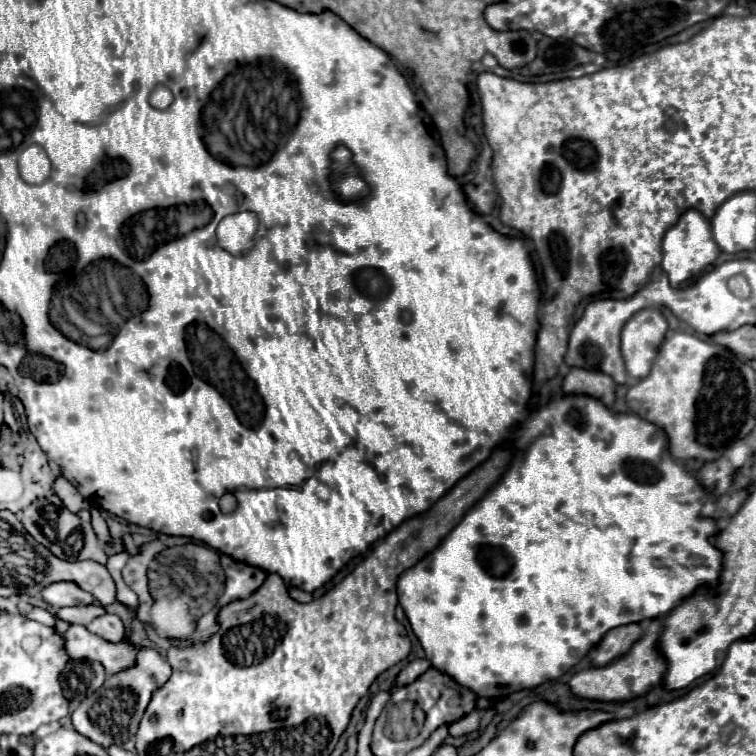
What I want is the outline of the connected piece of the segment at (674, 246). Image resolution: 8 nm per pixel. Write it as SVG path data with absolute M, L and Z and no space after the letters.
M687 211L675 227L671 227L663 239L663 261L661 269L669 277L669 281L687 281L689 277L697 277L709 267L719 255L719 247L711 235L711 223L699 211Z

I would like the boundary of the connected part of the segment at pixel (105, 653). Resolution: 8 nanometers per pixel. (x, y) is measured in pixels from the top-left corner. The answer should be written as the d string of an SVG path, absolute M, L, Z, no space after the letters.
M71 625L65 633L65 647L71 659L99 661L105 667L105 675L117 675L137 663L139 647L131 639L111 643L83 625Z

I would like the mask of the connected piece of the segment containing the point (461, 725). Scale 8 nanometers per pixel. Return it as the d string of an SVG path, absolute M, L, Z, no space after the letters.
M481 709L471 711L471 715L465 715L463 719L459 719L459 721L455 721L455 723L449 725L449 735L451 737L461 737L461 735L467 735L471 731L477 731L481 717L483 717Z

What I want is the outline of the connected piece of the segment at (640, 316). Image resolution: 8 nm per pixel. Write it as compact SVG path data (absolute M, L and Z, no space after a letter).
M641 309L625 323L621 333L621 353L631 377L641 379L651 371L655 351L663 343L665 333L667 319L659 309Z

